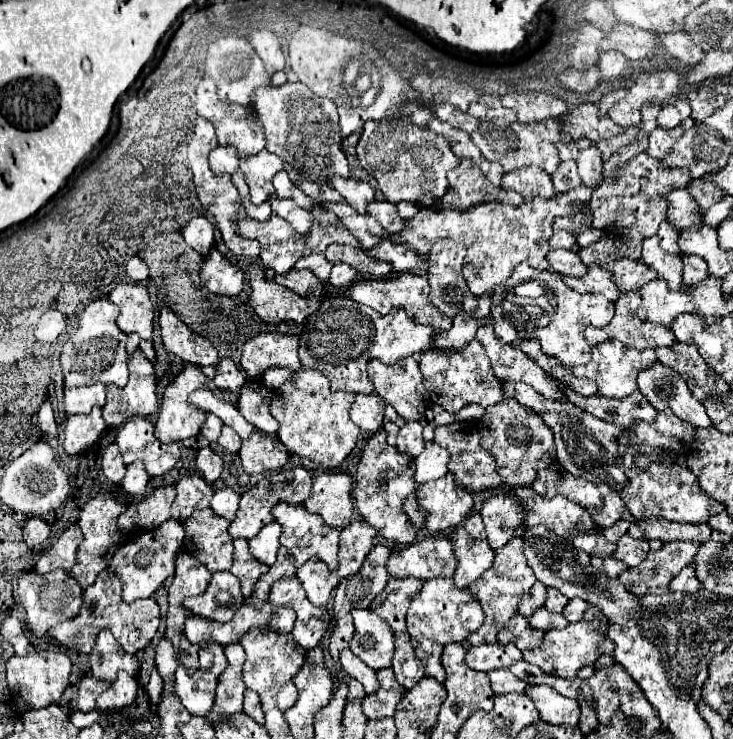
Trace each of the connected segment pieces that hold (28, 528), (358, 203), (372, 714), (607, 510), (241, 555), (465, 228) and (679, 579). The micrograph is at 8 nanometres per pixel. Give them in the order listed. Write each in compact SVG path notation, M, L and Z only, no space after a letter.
M30 517L22 523L22 531L24 531L24 543L28 547L38 547L42 545L48 535L50 535L50 525L42 519L36 519L36 517Z
M334 177L332 179L332 187L344 197L344 201L356 209L358 213L366 213L366 205L374 201L374 189L364 183L364 181L356 181L356 179L342 179L342 177Z
M380 669L376 671L380 689L374 695L366 695L362 701L362 709L368 719L386 719L394 715L396 703L404 693L404 687L394 679L394 671Z
M610 491L604 497L604 509L602 511L590 511L590 515L596 521L596 525L600 525L600 527L612 527L618 521L630 521L630 523L636 521L616 491Z
M236 537L234 539L234 565L230 569L238 581L240 581L240 587L242 587L242 595L248 597L258 581L260 575L264 575L268 571L268 567L260 561L256 561L250 551L248 551L248 541L242 539L242 537Z
M580 185L568 193L558 193L554 199L524 201L518 207L500 203L480 203L470 207L468 211L444 209L436 213L432 209L420 209L412 219L406 219L402 235L390 235L390 239L398 243L408 243L420 255L426 255L432 243L440 237L448 237L462 243L468 251L468 257L464 261L464 279L470 291L476 297L492 295L494 287L504 283L512 275L514 267L522 261L526 261L534 269L548 269L546 255L550 249L548 239L552 235L554 217L572 215L582 201L590 201L594 189L596 187Z
M694 565L684 567L674 581L670 581L670 589L672 591L682 591L682 593L696 593L702 589L702 583L696 577L696 569Z

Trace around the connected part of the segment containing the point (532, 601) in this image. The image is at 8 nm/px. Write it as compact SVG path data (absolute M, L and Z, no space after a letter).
M536 581L534 587L526 593L526 599L522 601L522 607L518 609L518 613L524 617L530 617L536 609L544 607L544 603L546 603L546 587Z

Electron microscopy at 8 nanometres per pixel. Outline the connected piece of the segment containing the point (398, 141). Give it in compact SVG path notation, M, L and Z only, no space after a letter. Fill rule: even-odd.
M382 119L382 121L366 121L362 137L358 141L358 161L360 165L378 181L380 191L384 193L386 201L398 203L398 201L410 201L416 207L432 207L436 199L442 199L442 195L448 189L446 173L460 165L460 159L450 151L460 147L460 133L458 129L448 131L448 123L440 123L438 119L430 121L430 127L434 129L434 135L426 127L414 127L408 119ZM446 139L450 143L446 143Z

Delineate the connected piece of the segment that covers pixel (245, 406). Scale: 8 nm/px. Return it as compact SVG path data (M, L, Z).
M252 379L246 383L246 387L242 387L242 393L240 393L236 407L238 407L240 415L246 421L250 421L256 429L274 437L278 433L278 421L268 411L270 395L272 395L270 389L264 387L262 381Z

